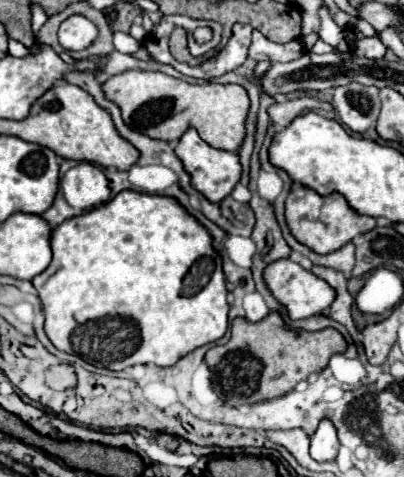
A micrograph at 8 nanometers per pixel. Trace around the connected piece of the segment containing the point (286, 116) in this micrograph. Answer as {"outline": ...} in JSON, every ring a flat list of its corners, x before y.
{"outline":[[308,96,272,104,272,106,268,108,268,116,270,116,270,120,272,120,272,126,274,126,276,130,282,130,282,128,286,128,298,114,302,114,302,112,306,112,306,110,318,112,318,114,322,114,324,118,334,118,334,108,332,108,328,102,320,102,320,100,314,100,314,98,308,98]]}

